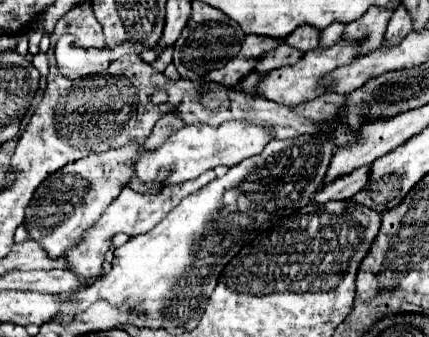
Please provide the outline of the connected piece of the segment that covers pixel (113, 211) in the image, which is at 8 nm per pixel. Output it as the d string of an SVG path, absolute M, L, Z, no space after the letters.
M207 170L203 172L199 178L195 180L187 180L187 182L181 182L181 184L171 184L171 186L165 186L161 188L161 192L157 194L139 194L139 192L133 192L129 186L125 186L121 190L121 194L105 208L105 212L101 214L101 218L97 220L97 224L93 228L89 228L81 240L79 246L71 248L69 254L67 254L67 268L71 272L75 272L77 276L83 276L85 280L95 280L101 276L101 264L103 264L103 258L105 258L105 252L111 248L111 238L119 232L125 232L129 236L137 236L137 234L145 234L149 232L157 222L163 220L165 212L173 210L175 204L179 204L181 198L201 190L205 184L209 184L211 180L215 178L215 172L213 170Z

